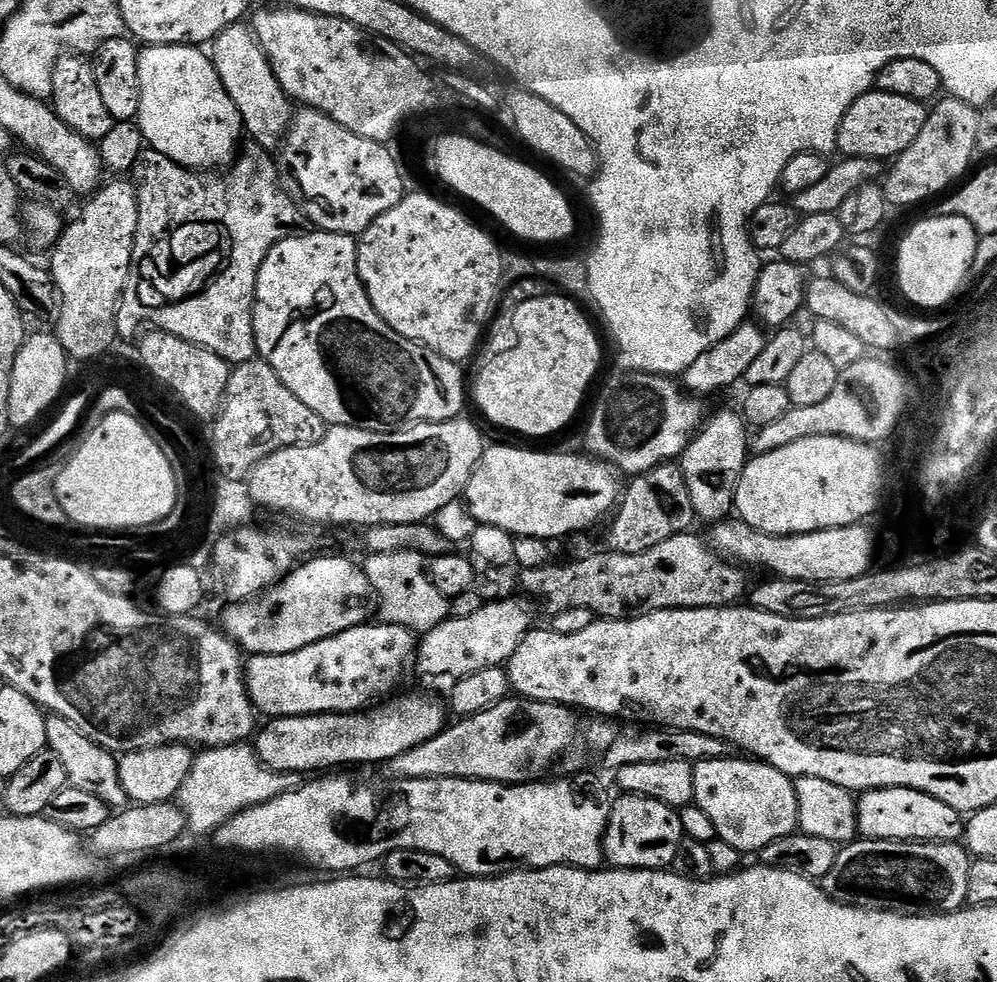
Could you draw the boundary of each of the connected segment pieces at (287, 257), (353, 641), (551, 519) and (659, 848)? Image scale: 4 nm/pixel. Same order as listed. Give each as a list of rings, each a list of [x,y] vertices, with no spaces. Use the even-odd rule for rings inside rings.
[[[310,230],[305,236],[291,236],[278,246],[274,246],[266,254],[266,258],[260,267],[258,282],[256,283],[256,305],[252,307],[254,318],[254,338],[259,359],[265,360],[282,378],[286,390],[294,394],[301,402],[306,402],[314,414],[318,414],[329,426],[341,428],[350,426],[358,430],[370,430],[371,432],[400,432],[403,428],[413,428],[416,424],[437,424],[447,420],[455,420],[461,415],[464,408],[464,376],[460,373],[461,365],[455,360],[442,358],[436,352],[423,348],[413,340],[402,338],[402,334],[395,332],[387,322],[380,317],[378,310],[370,302],[370,298],[364,289],[362,278],[358,274],[358,254],[356,253],[357,241],[346,234],[334,234],[333,232],[321,232]]]
[[[365,622],[350,630],[342,630],[342,634],[322,638],[322,642],[302,646],[302,650],[294,650],[290,654],[249,655],[244,665],[244,681],[248,683],[248,697],[256,705],[257,713],[264,715],[265,712],[268,718],[350,714],[365,711],[369,706],[391,697],[403,682],[404,671],[410,668],[418,640],[410,628],[375,623]]]
[[[492,446],[485,447],[484,454],[479,460],[478,466],[475,468],[474,474],[471,475],[470,482],[465,488],[464,500],[468,502],[468,508],[473,516],[473,521],[479,524],[498,526],[499,529],[506,530],[513,536],[522,537],[538,537],[543,540],[554,542],[556,538],[568,536],[574,532],[580,532],[592,525],[596,521],[602,519],[606,513],[608,515],[613,511],[613,508],[619,501],[622,486],[618,484],[619,475],[616,470],[604,461],[598,460],[595,457],[583,454],[566,454],[564,452],[538,452],[536,450],[526,450],[524,448],[516,448],[514,446]]]
[[[621,795],[613,803],[604,835],[604,858],[614,868],[637,868],[658,872],[671,869],[678,846],[686,839],[680,813],[645,796]]]

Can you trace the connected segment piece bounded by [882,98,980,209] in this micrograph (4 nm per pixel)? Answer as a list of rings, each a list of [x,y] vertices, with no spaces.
[[[951,98],[941,99],[936,106],[936,109],[933,107],[929,111],[918,138],[914,138],[914,142],[901,156],[895,157],[891,165],[893,168],[889,172],[887,169],[883,177],[884,196],[893,209],[912,208],[931,196],[939,197],[969,175],[968,167],[972,164],[972,156],[977,155],[980,109]]]

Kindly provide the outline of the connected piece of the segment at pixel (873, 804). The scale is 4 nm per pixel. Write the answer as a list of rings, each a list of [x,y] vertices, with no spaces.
[[[875,788],[857,799],[859,835],[866,840],[914,840],[956,842],[964,835],[965,817],[946,802],[938,802],[925,792],[909,788]]]

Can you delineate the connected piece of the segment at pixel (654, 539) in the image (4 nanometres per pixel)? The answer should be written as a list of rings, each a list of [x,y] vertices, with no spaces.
[[[679,463],[659,464],[654,470],[635,477],[629,484],[632,485],[627,486],[614,512],[616,521],[612,524],[611,547],[615,551],[642,554],[693,527],[692,520],[697,519],[697,514],[692,508],[690,490]]]

